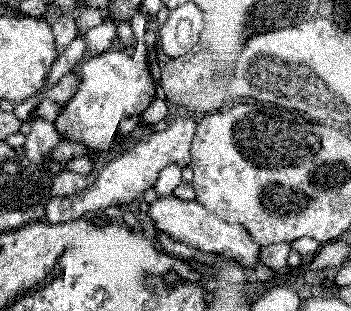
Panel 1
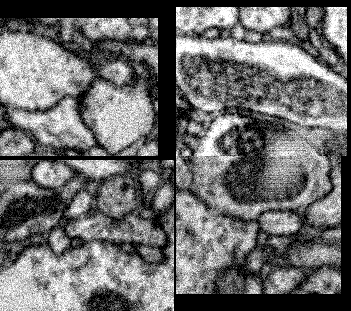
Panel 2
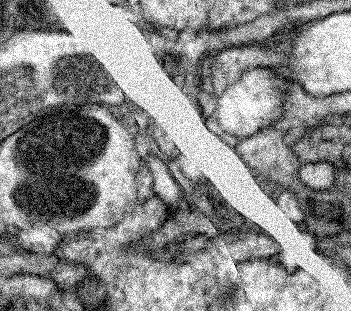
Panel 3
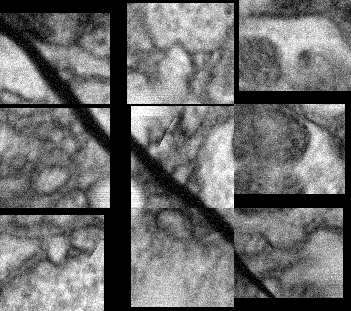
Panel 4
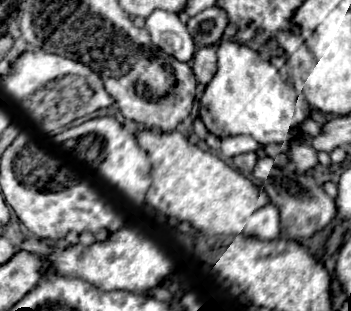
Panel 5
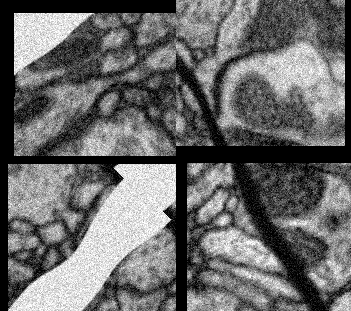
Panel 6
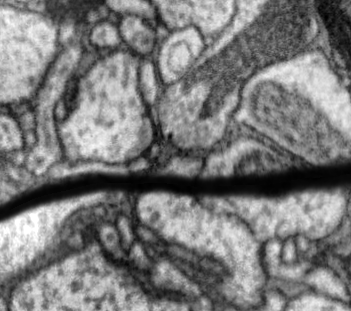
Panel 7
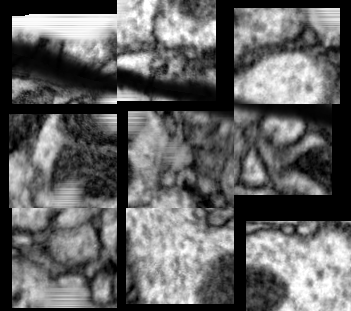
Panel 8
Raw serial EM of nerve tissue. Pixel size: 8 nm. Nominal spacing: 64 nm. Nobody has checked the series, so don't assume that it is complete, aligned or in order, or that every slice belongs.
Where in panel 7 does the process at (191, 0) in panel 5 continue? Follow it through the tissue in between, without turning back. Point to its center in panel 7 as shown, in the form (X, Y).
(124, 3)

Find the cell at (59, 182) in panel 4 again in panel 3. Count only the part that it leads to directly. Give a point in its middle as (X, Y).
(317, 176)

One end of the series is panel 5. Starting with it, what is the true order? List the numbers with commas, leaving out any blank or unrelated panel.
5, 7, 1, 6, 4, 3, 2, 8

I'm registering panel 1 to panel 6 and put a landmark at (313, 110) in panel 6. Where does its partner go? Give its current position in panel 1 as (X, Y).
(320, 76)

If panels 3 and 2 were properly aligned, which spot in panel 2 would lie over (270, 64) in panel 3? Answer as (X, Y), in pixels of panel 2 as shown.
(86, 79)

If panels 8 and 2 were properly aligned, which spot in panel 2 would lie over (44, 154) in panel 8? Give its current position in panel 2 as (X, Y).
(312, 160)

